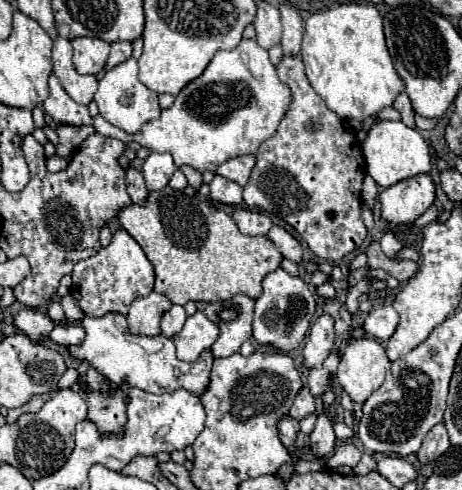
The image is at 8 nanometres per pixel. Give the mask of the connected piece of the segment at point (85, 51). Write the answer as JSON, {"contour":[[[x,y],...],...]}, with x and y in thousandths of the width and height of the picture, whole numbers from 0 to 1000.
{"contour":[[[165,76],[160,96],[160,137],[177,153],[208,153],[229,133],[238,88],[208,76]]]}

